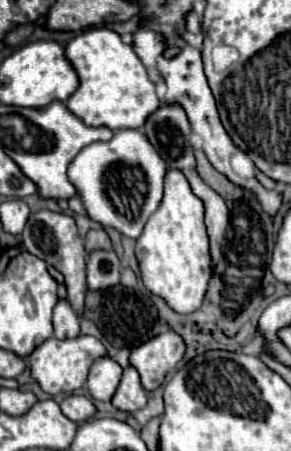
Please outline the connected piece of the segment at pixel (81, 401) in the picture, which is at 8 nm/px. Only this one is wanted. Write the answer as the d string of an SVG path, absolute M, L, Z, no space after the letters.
M68 396L68 398L62 400L60 408L62 408L64 416L68 416L76 424L82 424L82 422L90 420L96 414L96 408L94 408L92 400L86 398L86 396Z

